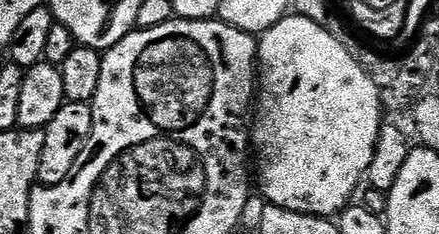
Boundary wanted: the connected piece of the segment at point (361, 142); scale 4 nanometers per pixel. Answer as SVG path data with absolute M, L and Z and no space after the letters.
M286 16L279 20L266 34L260 35L257 48L257 65L259 67L259 89L255 94L255 117L251 122L251 154L255 159L255 182L261 185L260 197L271 206L278 206L291 212L313 214L317 218L336 216L354 201L353 193L357 185L368 175L371 156L375 156L375 144L379 140L379 132L383 125L381 119L382 91L378 90L371 76L347 52L343 44L322 23L302 18L300 16Z

